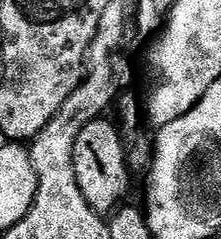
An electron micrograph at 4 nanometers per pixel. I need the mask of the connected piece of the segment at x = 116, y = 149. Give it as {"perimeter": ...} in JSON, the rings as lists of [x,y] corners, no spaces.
{"perimeter":[[[107,118],[89,122],[85,130],[77,134],[77,142],[73,146],[73,174],[77,178],[77,186],[85,202],[89,202],[94,212],[104,218],[110,217],[124,203],[123,195],[126,194],[133,175],[129,167],[128,149],[123,149],[123,140],[119,137],[120,129],[116,128]]]}

